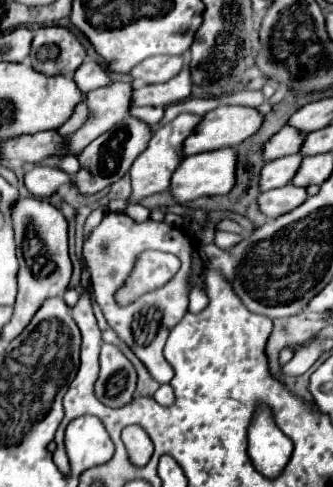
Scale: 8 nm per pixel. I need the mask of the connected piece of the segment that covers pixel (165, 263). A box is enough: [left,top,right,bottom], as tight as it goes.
[115,251,179,306]

